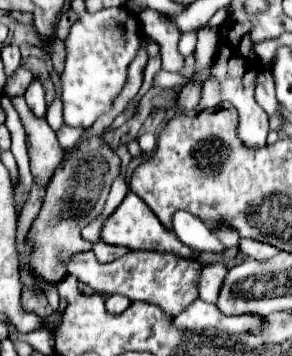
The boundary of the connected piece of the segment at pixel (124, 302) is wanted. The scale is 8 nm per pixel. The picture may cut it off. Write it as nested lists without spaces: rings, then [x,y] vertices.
[[[109,295],[105,301],[105,307],[111,315],[121,315],[129,307],[129,299],[123,295]]]

